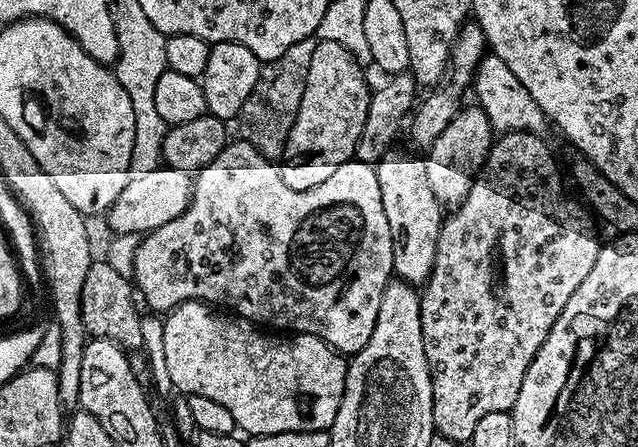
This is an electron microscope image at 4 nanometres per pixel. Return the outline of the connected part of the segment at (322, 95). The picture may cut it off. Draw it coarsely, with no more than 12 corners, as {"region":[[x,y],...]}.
{"region":[[317,41],[280,175],[322,184],[355,155],[370,85]]}

